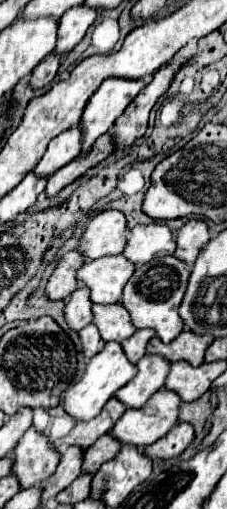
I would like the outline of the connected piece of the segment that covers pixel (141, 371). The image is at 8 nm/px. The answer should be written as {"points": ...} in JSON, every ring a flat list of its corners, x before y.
{"points":[[144,355,136,363,138,373,130,383,120,387,116,391,116,399,126,407,126,409,140,409,158,389,162,389,164,379,170,371,170,363,162,359,160,355]]}

